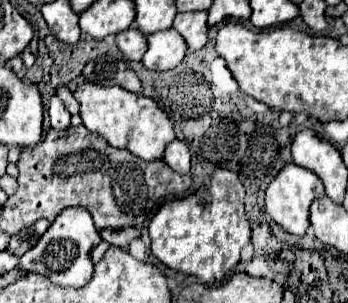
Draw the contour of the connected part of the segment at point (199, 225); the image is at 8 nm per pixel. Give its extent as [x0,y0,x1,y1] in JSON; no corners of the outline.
[148,171,250,285]

